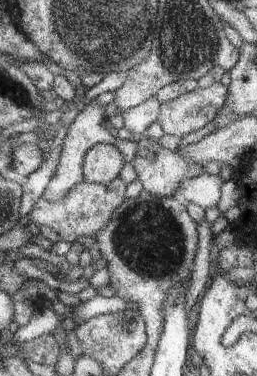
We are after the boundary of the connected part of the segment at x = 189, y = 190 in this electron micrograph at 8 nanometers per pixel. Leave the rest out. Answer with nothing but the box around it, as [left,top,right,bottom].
[177,172,224,211]

